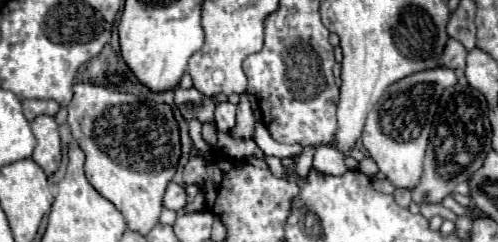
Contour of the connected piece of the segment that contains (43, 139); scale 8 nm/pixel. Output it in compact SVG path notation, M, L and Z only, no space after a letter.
M41 115L31 123L33 135L37 137L37 147L33 151L33 161L47 173L53 175L61 163L61 137L53 117Z

